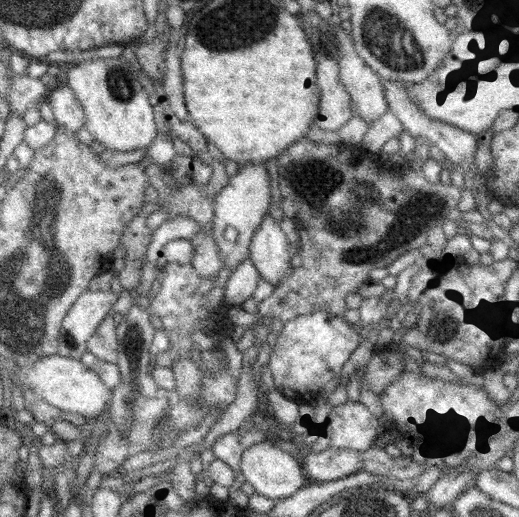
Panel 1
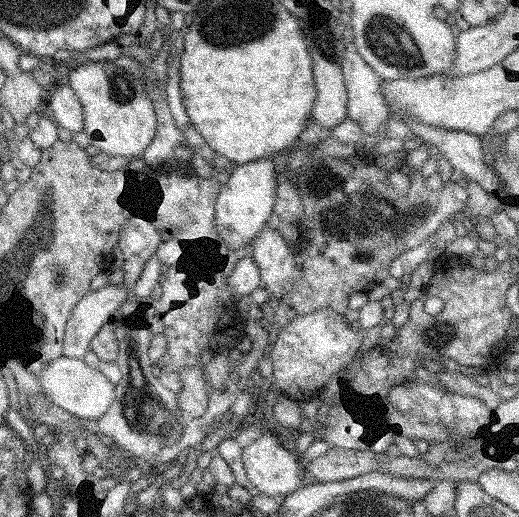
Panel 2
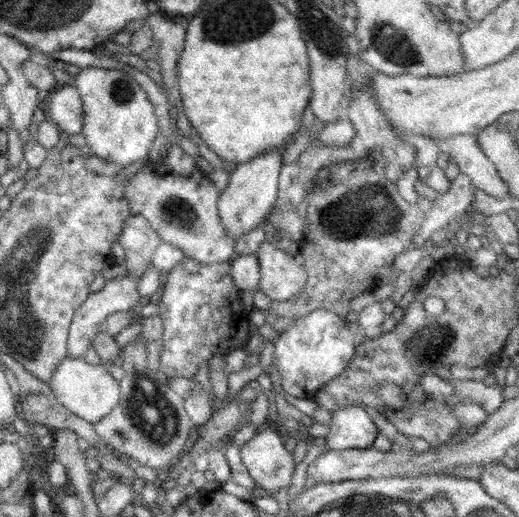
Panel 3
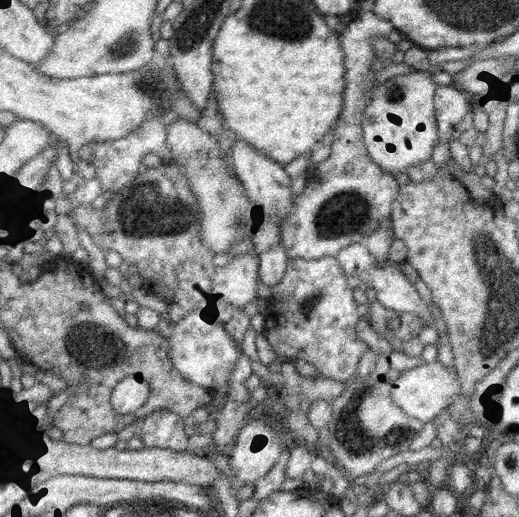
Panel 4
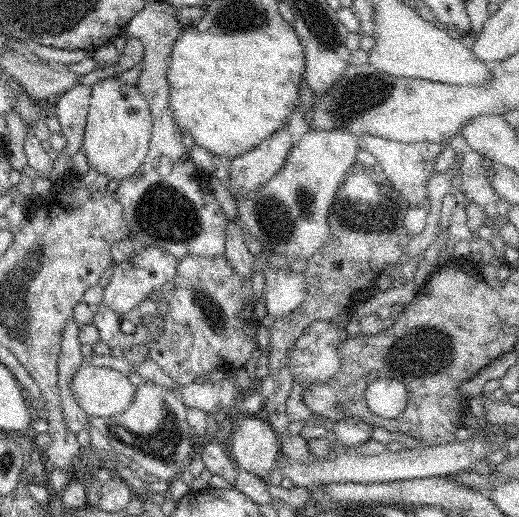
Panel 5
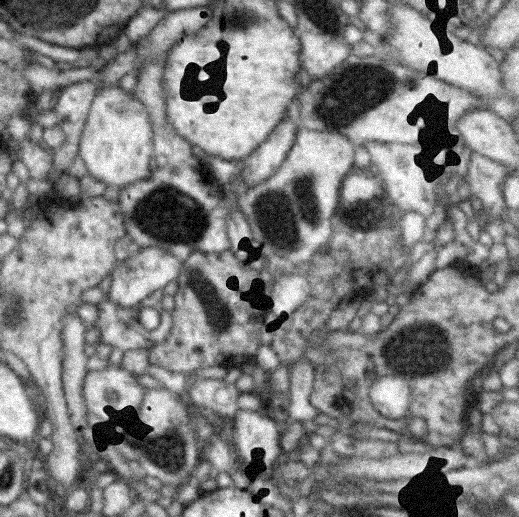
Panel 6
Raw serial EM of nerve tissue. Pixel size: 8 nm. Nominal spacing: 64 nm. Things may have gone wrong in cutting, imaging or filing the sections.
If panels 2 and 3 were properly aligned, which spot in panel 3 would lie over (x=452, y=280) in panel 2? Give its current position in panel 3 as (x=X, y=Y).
(x=452, y=280)

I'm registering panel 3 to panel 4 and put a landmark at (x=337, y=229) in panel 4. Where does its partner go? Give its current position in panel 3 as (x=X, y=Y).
(x=181, y=229)

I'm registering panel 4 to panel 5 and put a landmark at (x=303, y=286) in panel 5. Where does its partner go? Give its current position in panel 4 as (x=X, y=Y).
(x=214, y=282)

